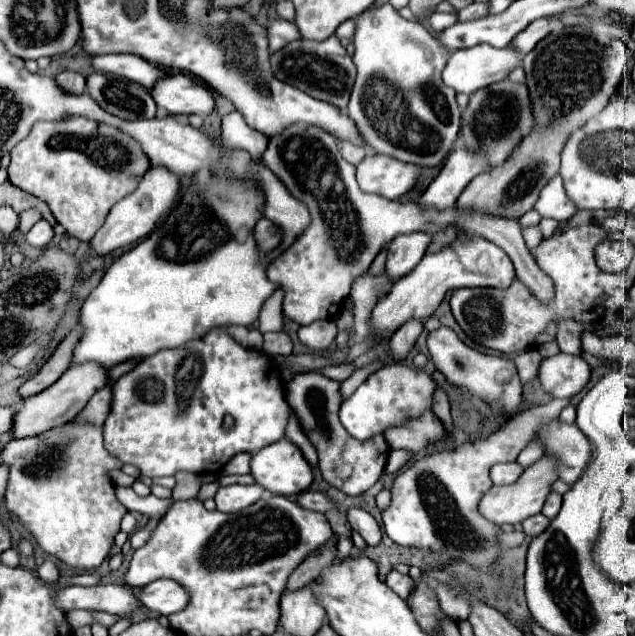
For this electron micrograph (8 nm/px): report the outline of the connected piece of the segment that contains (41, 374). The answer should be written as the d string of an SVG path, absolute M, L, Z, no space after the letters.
M76 327L74 331L70 331L66 335L66 339L62 339L56 347L56 351L52 353L52 357L42 365L42 369L32 375L20 389L20 397L30 397L30 395L36 395L40 391L44 391L46 387L50 387L68 367L70 367L70 355L72 355L72 349L74 349L74 343L78 341L78 335L80 335L80 327Z

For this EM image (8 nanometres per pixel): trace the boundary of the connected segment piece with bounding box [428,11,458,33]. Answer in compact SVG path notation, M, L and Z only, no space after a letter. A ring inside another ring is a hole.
M436 11L436 13L430 15L428 23L430 23L430 29L438 33L438 31L446 29L450 23L456 23L456 19L458 19L456 15L448 15L448 13L438 13L438 11Z

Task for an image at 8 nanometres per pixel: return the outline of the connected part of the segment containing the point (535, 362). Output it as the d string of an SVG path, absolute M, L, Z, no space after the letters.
M528 349L524 353L514 355L512 361L514 361L516 369L518 369L518 375L520 375L522 383L526 383L526 381L530 381L530 379L534 379L538 375L538 365L540 365L542 357L540 357L540 353L536 349Z

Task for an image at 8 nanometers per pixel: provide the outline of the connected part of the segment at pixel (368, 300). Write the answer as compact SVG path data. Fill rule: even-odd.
M368 273L364 277L358 277L354 281L350 297L354 299L354 331L358 337L366 337L366 315L370 315L370 307L380 299L380 295L386 295L390 291L390 281L384 275L370 277Z

